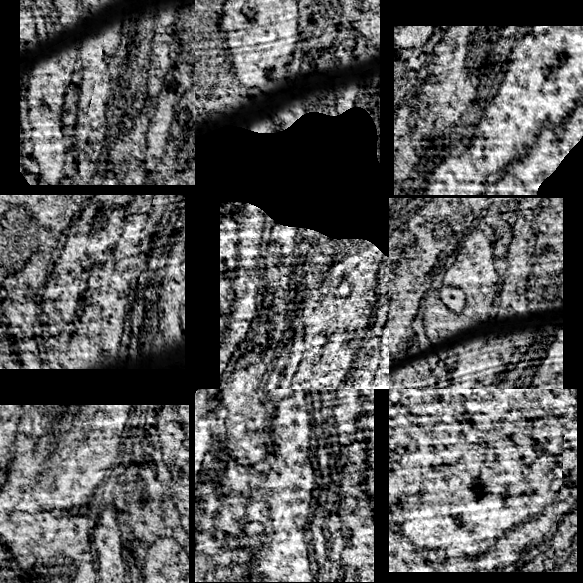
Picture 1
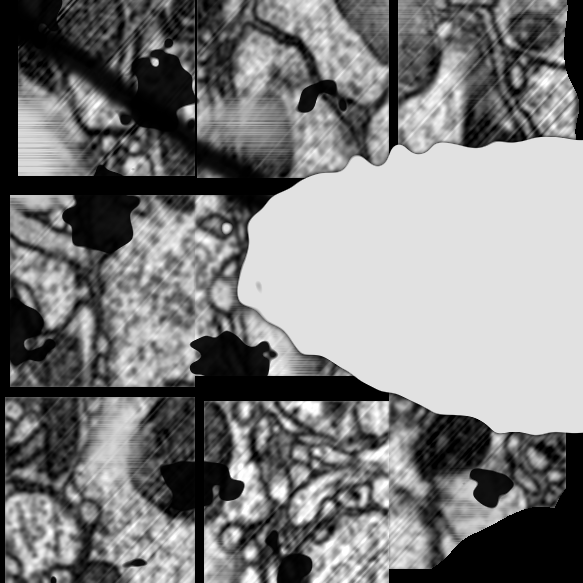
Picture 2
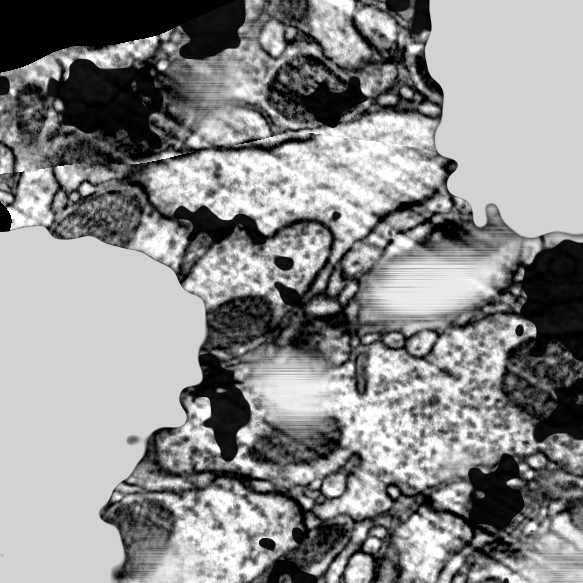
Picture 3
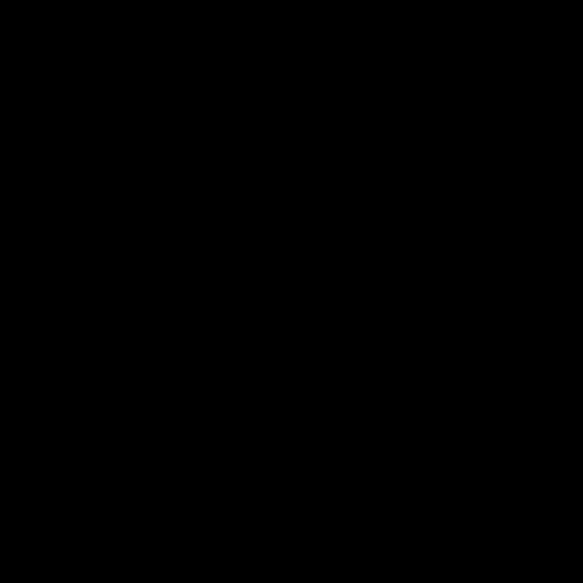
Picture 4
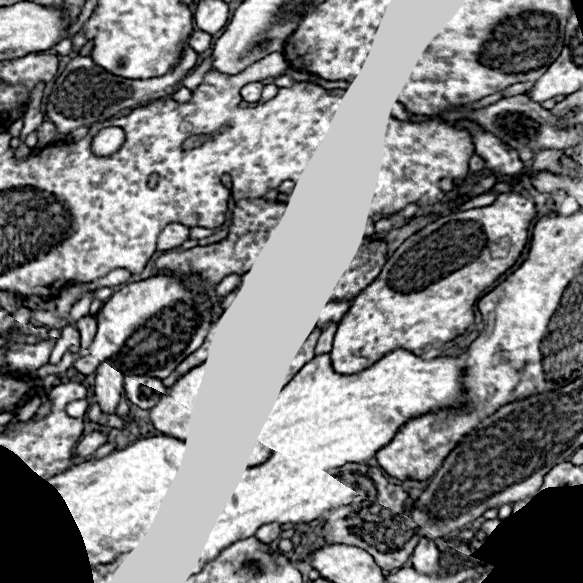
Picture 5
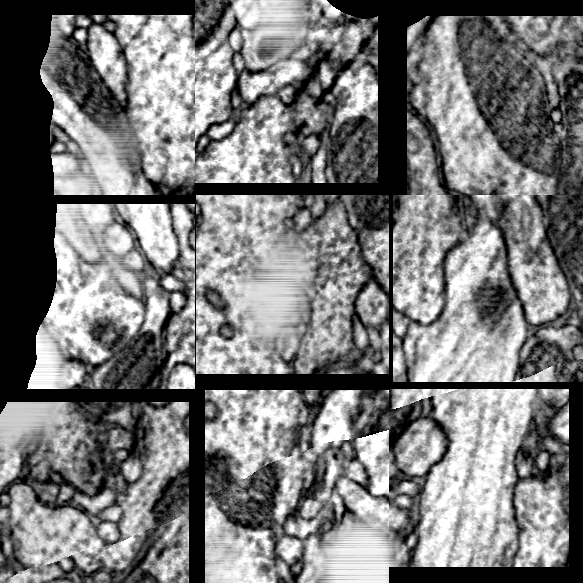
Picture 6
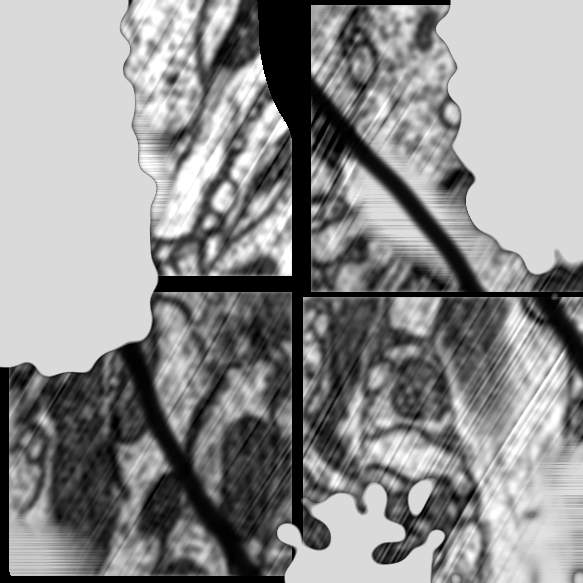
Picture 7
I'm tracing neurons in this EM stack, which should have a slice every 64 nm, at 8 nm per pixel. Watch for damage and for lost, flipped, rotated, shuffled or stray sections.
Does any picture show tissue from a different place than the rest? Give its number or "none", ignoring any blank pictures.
1

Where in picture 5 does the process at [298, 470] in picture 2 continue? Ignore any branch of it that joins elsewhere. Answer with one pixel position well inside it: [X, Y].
[87, 366]

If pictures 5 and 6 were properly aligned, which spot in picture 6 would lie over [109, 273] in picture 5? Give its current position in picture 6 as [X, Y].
[291, 438]

